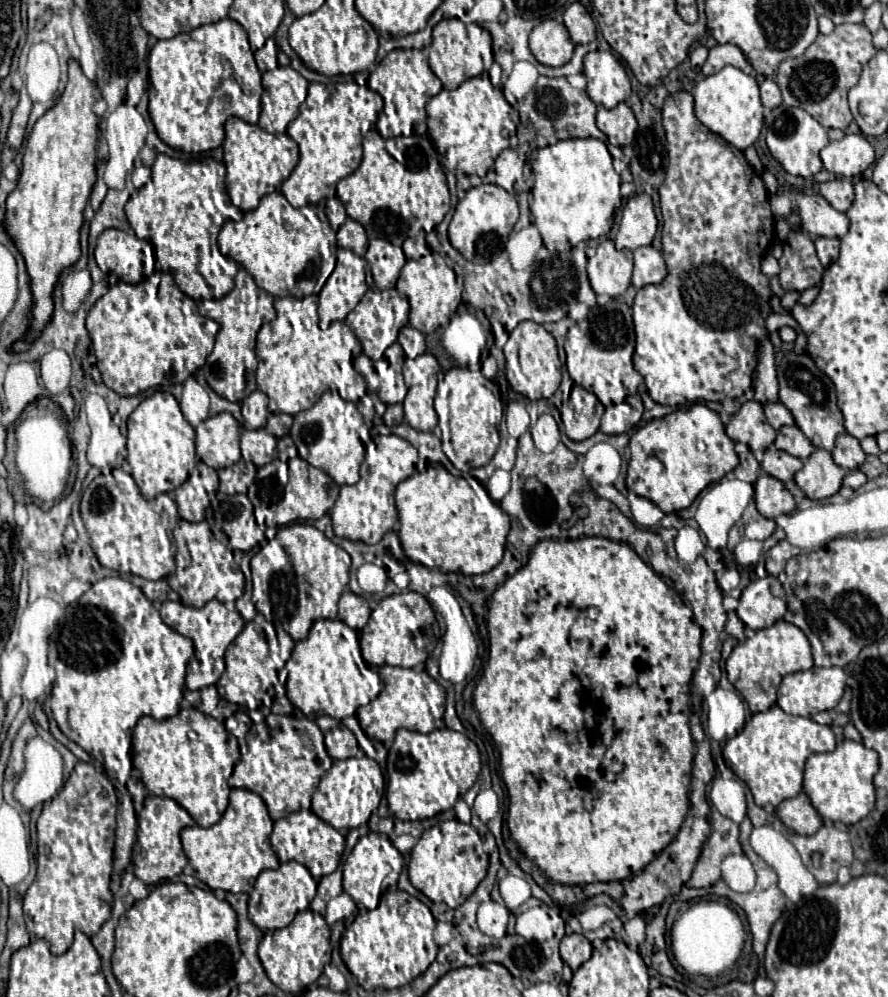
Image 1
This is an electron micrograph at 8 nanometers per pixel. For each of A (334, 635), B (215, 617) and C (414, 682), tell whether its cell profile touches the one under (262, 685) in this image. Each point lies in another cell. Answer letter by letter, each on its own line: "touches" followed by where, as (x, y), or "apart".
A: touches (290, 654)
B: touches (226, 650)
C: apart

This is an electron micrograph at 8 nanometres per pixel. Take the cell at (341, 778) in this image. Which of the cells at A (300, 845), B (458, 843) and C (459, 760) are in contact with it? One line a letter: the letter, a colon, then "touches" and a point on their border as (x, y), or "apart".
A: touches (325, 821)
B: apart
C: touches (385, 787)

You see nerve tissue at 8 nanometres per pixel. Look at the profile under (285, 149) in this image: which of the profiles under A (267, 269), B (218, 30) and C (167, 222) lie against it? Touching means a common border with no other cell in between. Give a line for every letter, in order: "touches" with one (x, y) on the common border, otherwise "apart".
A: touches (260, 200)
B: touches (240, 119)
C: touches (227, 191)

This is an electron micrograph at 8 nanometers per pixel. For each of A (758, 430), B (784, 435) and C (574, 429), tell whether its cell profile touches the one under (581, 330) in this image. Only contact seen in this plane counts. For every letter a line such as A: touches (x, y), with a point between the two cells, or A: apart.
A: apart
B: apart
C: touches (590, 390)

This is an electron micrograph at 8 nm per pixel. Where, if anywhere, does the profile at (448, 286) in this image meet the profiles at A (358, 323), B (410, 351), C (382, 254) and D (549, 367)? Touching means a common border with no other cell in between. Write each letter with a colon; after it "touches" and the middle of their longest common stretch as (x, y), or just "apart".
A: touches (408, 303)
B: touches (416, 329)
C: touches (400, 272)
D: apart

